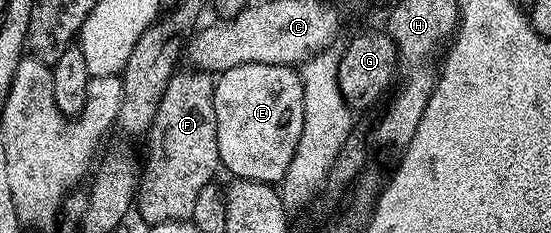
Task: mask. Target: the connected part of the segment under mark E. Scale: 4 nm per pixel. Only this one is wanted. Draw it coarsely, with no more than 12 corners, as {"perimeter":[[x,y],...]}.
{"perimeter":[[289,65],[214,82],[221,168],[281,182],[304,131]]}

